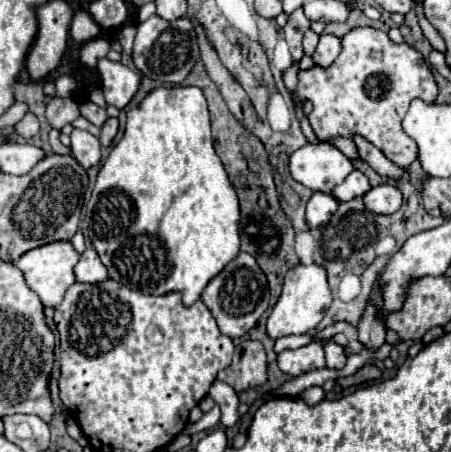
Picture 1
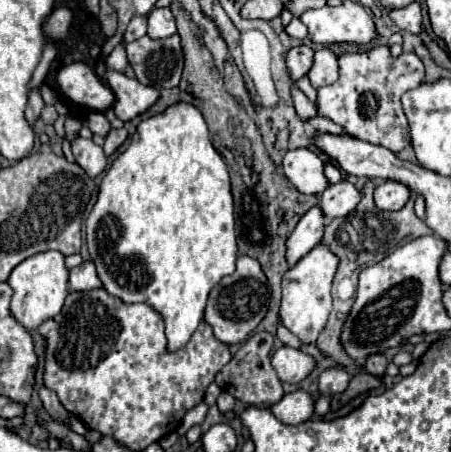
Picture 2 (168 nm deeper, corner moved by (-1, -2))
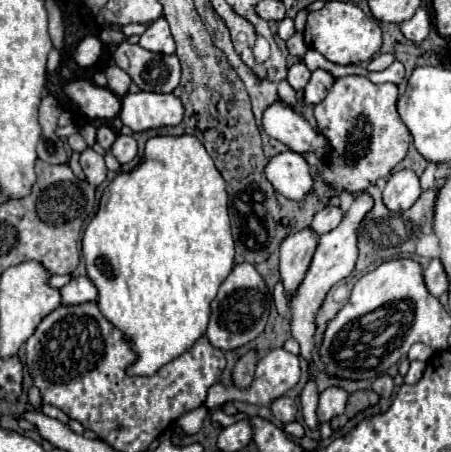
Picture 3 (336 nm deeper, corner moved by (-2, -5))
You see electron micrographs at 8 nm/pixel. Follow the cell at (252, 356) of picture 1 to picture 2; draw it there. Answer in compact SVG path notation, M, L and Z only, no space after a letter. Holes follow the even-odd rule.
M263 331L263 333L255 333L235 355L233 359L217 373L215 383L231 393L235 399L249 403L249 405L275 405L283 399L285 391L281 387L281 381L275 373L275 369L269 363L269 355L273 349L273 335Z

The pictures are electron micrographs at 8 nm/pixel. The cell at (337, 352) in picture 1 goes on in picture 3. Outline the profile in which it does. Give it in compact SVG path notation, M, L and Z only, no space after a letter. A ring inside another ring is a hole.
M330 386L324 392L320 392L318 422L330 422L334 416L344 412L346 400L348 400L348 392L340 386Z

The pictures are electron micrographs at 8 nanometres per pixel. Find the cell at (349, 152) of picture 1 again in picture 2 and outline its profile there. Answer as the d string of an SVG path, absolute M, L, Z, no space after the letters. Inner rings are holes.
M293 87L293 103L295 103L295 111L297 111L297 115L305 121L305 119L309 119L309 117L313 117L317 111L315 111L315 107L313 107L313 103L297 89L297 87Z

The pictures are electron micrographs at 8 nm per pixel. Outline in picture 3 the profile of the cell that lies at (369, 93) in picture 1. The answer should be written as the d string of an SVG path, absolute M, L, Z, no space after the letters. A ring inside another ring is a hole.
M366 76L336 78L328 96L314 106L318 130L328 138L332 156L324 168L324 180L330 188L358 192L386 176L408 152L410 130L396 112L398 86L374 84Z

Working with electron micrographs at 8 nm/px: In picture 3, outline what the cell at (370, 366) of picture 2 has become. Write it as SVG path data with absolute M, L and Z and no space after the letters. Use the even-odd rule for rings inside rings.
M382 374L382 376L376 378L376 382L372 382L372 390L378 392L380 396L388 398L392 394L392 390L394 390L394 382L392 382L392 378L388 374Z

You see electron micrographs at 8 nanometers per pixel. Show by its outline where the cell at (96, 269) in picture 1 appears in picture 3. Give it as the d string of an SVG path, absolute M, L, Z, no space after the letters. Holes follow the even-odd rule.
M88 276L72 278L60 290L60 294L62 294L62 304L82 304L82 302L92 302L98 298L98 290Z

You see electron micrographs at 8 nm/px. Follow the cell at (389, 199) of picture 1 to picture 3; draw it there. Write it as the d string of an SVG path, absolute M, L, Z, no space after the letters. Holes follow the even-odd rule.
M412 170L394 172L382 192L384 206L392 212L408 210L418 200L418 196L420 196L420 182Z

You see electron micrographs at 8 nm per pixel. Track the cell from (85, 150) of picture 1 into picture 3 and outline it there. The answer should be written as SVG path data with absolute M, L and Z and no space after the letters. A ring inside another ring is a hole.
M86 148L82 154L80 154L80 166L86 174L86 180L92 184L92 186L100 186L104 180L106 180L106 164L104 164L104 158L100 154L96 154L92 148Z

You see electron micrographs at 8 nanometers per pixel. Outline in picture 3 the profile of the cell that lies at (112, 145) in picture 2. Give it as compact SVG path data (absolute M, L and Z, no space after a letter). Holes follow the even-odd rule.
M118 136L116 142L112 144L112 154L114 158L124 164L124 162L130 162L138 152L138 146L136 146L136 140L132 136Z

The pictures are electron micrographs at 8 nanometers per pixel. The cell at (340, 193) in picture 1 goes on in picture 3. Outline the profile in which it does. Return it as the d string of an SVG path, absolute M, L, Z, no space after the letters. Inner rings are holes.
M326 206L324 210L320 210L320 212L314 216L310 228L312 228L316 234L326 234L326 232L334 230L334 228L342 222L342 218L344 218L344 210L342 210L340 206Z

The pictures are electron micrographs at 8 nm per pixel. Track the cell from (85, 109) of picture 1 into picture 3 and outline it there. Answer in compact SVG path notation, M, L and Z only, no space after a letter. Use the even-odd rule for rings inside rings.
M100 126L98 132L96 132L96 140L98 140L98 144L100 144L104 150L110 150L112 142L116 140L116 132L114 132L110 126Z

